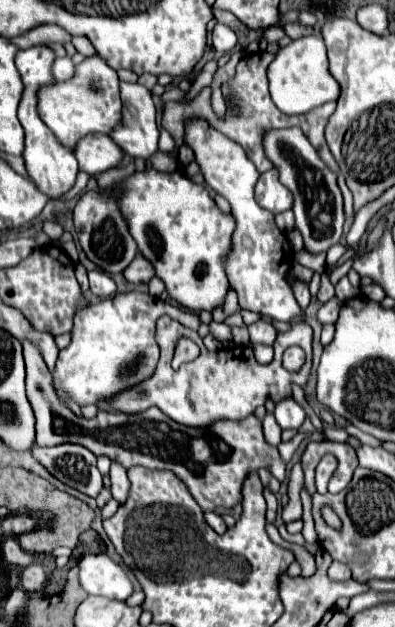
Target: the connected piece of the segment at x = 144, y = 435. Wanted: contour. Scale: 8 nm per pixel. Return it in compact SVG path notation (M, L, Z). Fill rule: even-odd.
M22 342L22 348L26 368L26 394L36 420L37 446L56 446L62 442L74 442L86 446L96 456L106 454L110 460L118 460L124 468L140 464L154 470L172 470L174 474L178 474L178 478L186 482L190 494L194 494L194 500L200 504L204 512L220 508L232 510L236 504L242 504L244 480L248 478L250 472L258 472L264 466L268 466L272 476L276 476L280 482L284 480L286 466L280 460L278 448L266 444L262 436L262 424L254 416L244 418L240 422L218 420L204 428L182 426L168 418L158 408L148 408L138 414L100 410L98 416L92 420L78 418L65 404L58 402L58 395L50 386L52 374L44 364L40 350L32 342Z

